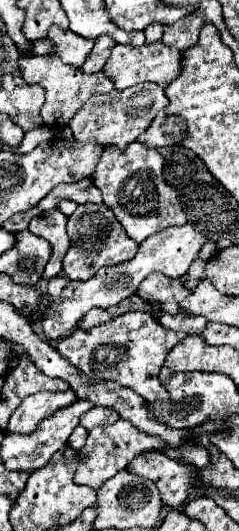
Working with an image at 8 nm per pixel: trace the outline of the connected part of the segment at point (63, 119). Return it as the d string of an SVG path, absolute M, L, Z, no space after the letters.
M46 54L46 56L32 56L32 58L20 58L20 72L22 78L28 84L38 84L46 90L46 102L42 106L42 120L50 128L62 128L70 122L70 118L84 106L84 102L96 94L96 92L110 92L112 80L104 76L104 72L96 74L84 74L76 66L68 66L56 58L56 54Z

